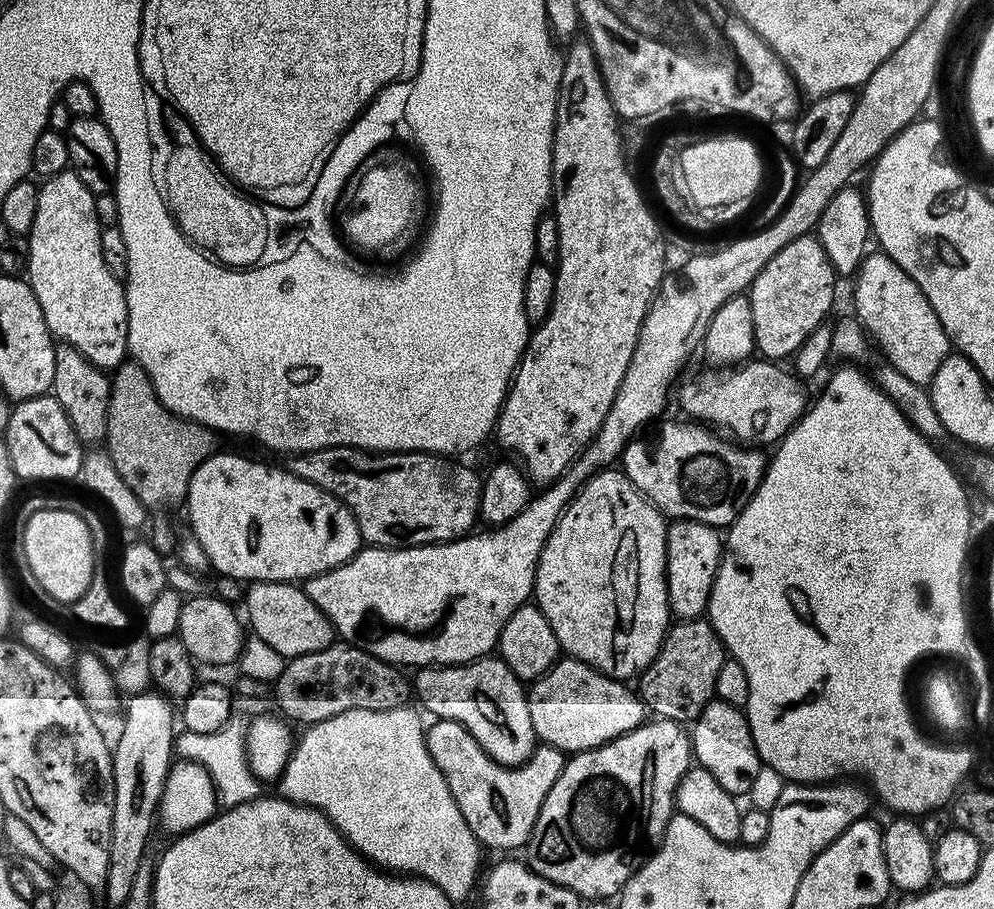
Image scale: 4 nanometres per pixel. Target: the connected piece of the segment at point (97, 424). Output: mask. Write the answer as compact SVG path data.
M63 342L56 344L54 382L50 395L59 402L62 410L66 410L66 418L70 418L70 426L74 426L74 434L80 439L81 445L96 446L107 437L111 389L112 382L105 369L94 366L94 362L74 350L74 346Z

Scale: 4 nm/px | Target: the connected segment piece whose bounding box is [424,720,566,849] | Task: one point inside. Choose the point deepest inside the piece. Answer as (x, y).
(500, 804)

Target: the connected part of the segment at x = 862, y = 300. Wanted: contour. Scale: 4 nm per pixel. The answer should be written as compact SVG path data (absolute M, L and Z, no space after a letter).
M872 251L865 255L860 262L860 267L854 273L854 281L856 280L855 319L859 320L860 327L875 343L876 340L880 343L880 348L884 351L883 359L892 364L894 370L898 370L898 374L910 378L910 382L915 384L931 385L934 374L938 374L938 366L942 366L942 362L950 354L946 330L942 330L942 322L938 322L938 314L934 314L934 306L926 302L926 294L922 294L918 282L914 282L914 278L910 278L910 274L906 274L906 270L902 270L902 266L898 266L898 262L894 262L885 252Z

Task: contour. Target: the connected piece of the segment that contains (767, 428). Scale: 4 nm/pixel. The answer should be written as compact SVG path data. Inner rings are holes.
M752 358L735 370L719 372L722 373L706 373L697 384L681 383L680 404L693 421L729 428L731 435L745 446L772 446L783 440L810 403L804 384L788 368L767 358Z

